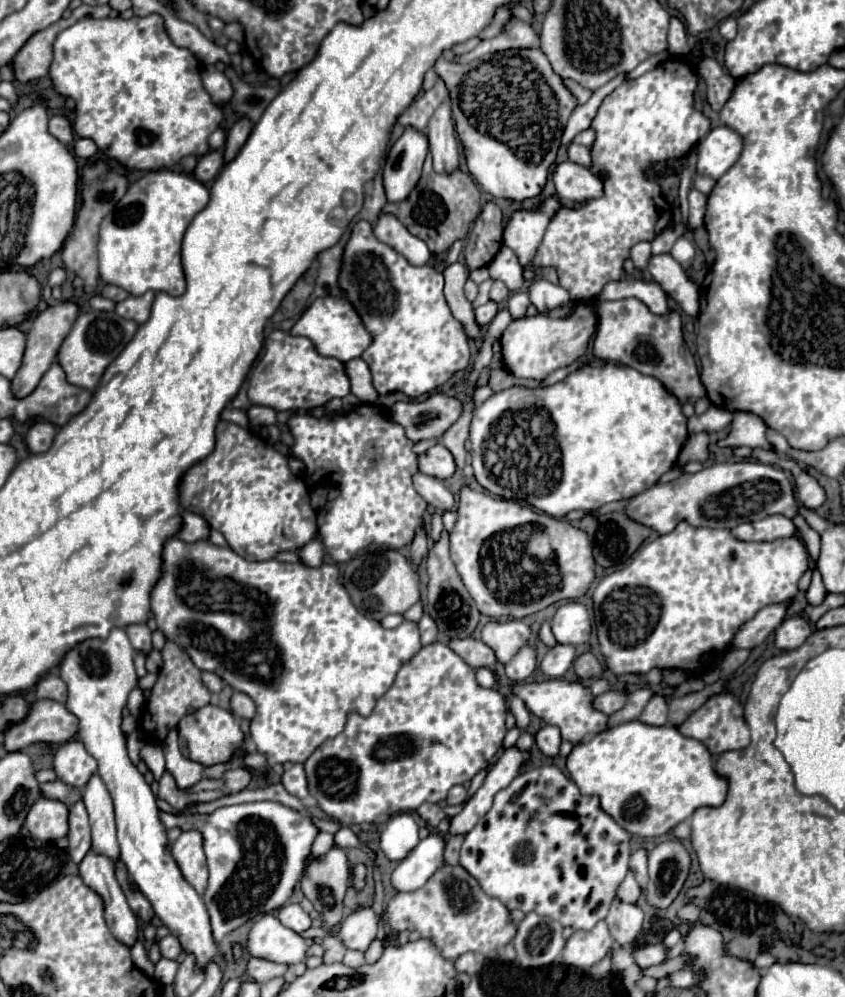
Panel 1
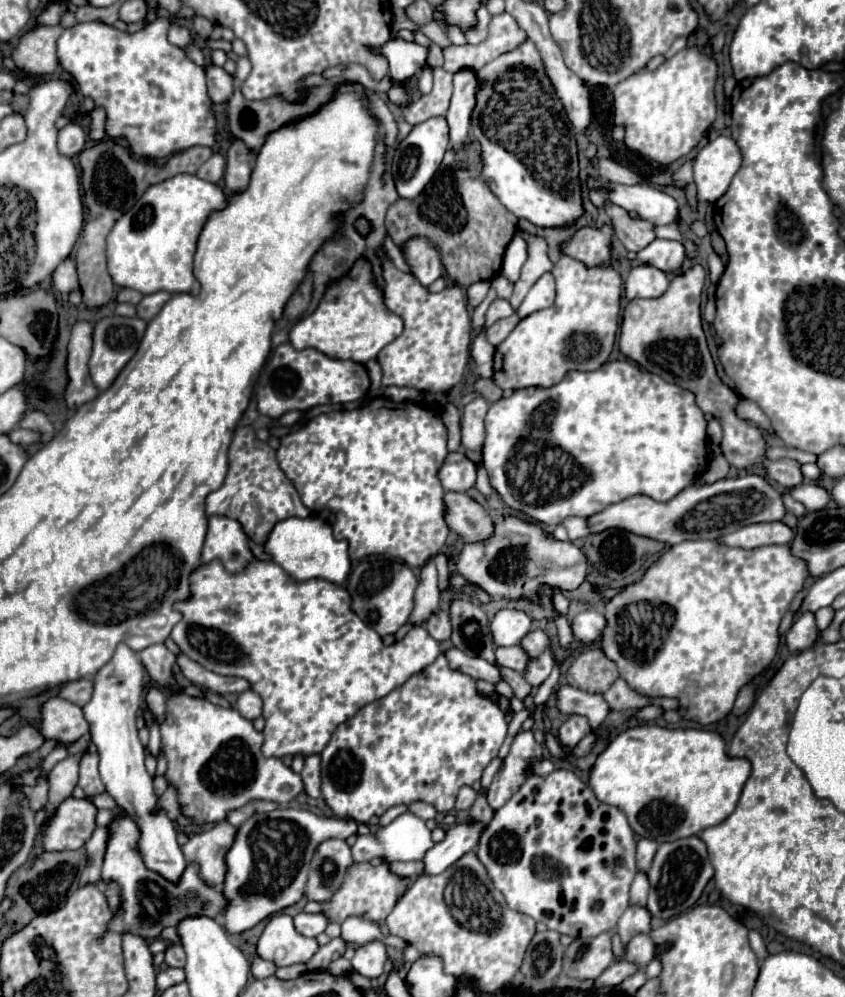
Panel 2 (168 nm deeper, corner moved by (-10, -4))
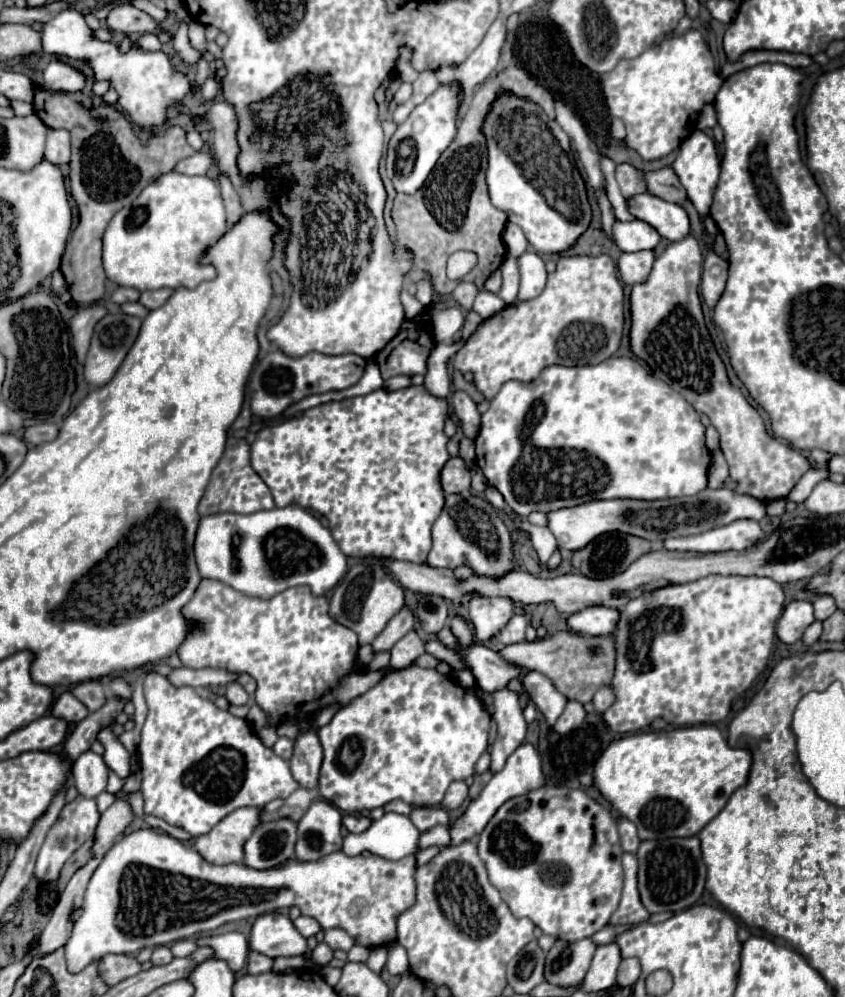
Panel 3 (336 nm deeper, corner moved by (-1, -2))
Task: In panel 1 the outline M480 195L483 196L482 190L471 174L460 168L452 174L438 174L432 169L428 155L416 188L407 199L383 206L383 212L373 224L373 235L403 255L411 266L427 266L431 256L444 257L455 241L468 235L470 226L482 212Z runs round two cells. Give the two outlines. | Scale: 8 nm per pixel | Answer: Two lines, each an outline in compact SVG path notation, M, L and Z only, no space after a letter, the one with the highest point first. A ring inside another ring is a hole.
M430 155L424 163L424 173L421 174L416 188L407 195L407 199L399 202L387 202L383 212L391 213L404 224L411 235L426 243L433 255L444 257L452 244L465 238L470 232L470 226L482 212L483 196L479 184L471 174L462 172L460 168L452 174L438 174L432 169Z
M381 212L373 224L373 235L403 255L411 266L427 266L433 256L426 243L411 235L404 224L391 213Z

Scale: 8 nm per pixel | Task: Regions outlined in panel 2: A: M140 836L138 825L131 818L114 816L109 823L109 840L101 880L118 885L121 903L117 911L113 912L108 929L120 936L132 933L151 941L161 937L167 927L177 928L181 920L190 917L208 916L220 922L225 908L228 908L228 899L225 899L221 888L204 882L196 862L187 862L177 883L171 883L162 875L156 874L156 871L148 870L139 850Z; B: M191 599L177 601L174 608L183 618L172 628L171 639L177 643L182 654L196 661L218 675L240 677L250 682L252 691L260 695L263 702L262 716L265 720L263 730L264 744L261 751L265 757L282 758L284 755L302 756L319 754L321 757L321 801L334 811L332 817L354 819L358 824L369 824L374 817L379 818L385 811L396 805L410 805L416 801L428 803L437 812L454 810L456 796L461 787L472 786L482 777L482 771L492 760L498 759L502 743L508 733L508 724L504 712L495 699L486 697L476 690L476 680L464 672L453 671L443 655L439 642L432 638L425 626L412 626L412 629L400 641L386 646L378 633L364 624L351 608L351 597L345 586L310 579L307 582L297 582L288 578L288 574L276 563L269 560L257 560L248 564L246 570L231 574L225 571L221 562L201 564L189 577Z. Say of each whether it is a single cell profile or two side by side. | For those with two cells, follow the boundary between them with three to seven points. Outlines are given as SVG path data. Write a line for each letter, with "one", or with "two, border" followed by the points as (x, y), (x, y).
A: one
B: two, border (442, 654), (383, 696), (364, 704), (344, 720), (331, 733), (329, 741), (319, 754)

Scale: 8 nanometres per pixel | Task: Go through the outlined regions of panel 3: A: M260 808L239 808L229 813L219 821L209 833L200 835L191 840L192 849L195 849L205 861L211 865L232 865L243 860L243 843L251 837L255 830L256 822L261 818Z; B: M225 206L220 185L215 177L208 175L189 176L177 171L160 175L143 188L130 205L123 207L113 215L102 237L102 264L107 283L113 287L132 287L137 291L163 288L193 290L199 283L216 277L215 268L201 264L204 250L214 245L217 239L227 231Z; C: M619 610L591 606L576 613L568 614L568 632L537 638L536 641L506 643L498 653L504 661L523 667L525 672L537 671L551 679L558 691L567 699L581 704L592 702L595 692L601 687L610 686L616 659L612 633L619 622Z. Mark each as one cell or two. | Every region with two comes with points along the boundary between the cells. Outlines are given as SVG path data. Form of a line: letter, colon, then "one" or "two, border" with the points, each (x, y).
A: one
B: one
C: two, border (569, 631), (588, 635), (611, 635)

